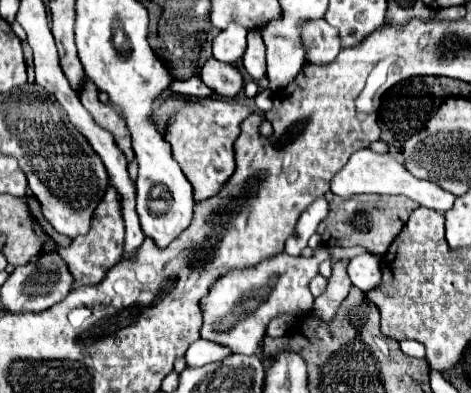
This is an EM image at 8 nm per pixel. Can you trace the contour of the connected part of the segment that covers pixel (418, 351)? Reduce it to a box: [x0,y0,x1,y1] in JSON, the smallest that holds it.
[400,340,426,358]

